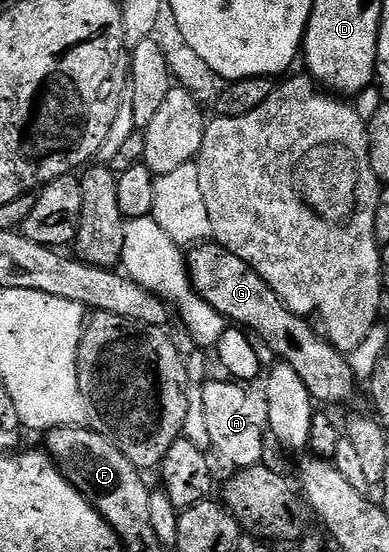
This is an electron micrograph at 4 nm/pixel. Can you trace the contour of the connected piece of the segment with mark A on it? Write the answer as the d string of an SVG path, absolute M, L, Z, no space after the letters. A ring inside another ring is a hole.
M211 380L200 387L212 449L217 450L236 469L260 465L263 461L269 425L265 387L257 384L246 388L236 381L223 380Z

